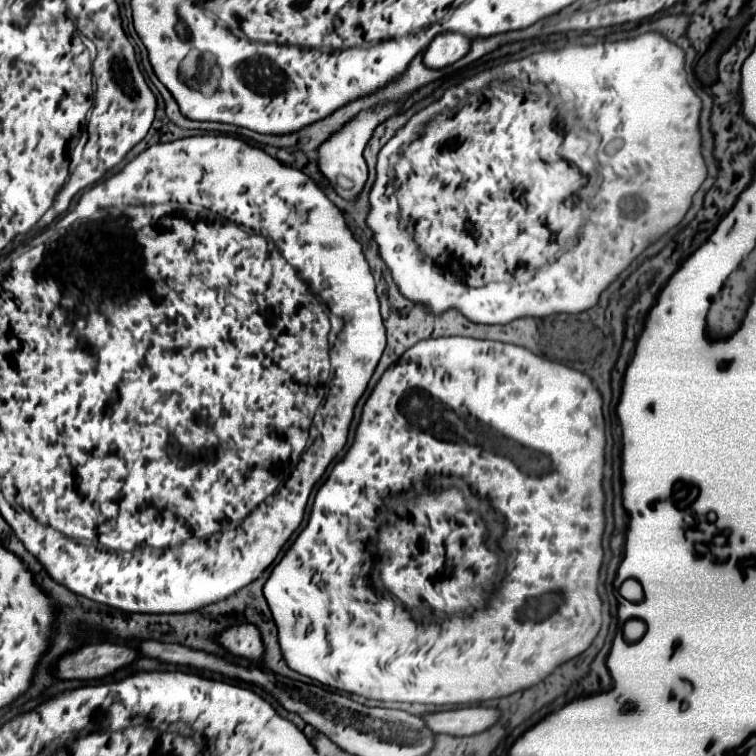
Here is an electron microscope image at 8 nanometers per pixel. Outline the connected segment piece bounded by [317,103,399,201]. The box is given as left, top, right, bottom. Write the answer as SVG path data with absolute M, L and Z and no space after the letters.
M389 103L381 109L373 109L367 113L361 113L359 117L355 117L349 125L345 125L341 131L337 131L335 135L331 135L331 139L327 139L321 147L319 147L319 169L321 173L329 179L331 187L335 189L335 193L347 201L353 201L359 197L365 181L367 181L367 165L363 159L363 149L373 133L373 129L387 119L391 113L395 113L399 107L395 103Z

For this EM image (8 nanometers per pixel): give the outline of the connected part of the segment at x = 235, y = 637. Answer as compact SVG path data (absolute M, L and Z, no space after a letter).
M239 625L239 627L225 629L225 633L221 633L219 641L233 655L251 659L253 663L259 661L261 655L263 655L261 635L259 635L259 631L253 625Z

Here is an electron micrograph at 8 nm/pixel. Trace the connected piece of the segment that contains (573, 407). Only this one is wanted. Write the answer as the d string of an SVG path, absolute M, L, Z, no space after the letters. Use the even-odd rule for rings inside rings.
M447 336L425 339L413 345L403 353L403 357L391 365L381 381L377 383L375 391L367 399L363 407L363 415L355 433L355 441L347 455L333 467L329 479L325 485L315 495L311 517L307 527L299 533L295 543L289 547L285 557L279 561L279 565L273 567L263 593L265 599L271 607L273 619L277 623L279 631L279 645L283 651L283 659L287 665L305 675L311 677L319 683L325 683L333 689L347 691L361 695L365 699L377 699L377 701L405 701L405 703L425 703L425 705L453 705L453 703L475 703L475 701L487 701L487 699L497 699L511 695L515 691L527 689L531 685L537 685L543 681L553 669L575 655L583 653L591 641L595 639L599 627L601 627L601 599L597 595L597 581L599 581L599 567L603 559L603 549L601 549L601 535L605 529L605 515L603 515L603 449L605 449L605 423L603 423L603 413L601 413L603 399L597 391L597 387L591 383L591 379L575 369L569 369L561 363L549 361L545 357L533 355L531 351L519 347L519 345L509 345L509 343L499 343L499 341L486 339L471 339L463 336ZM499 443L515 443L519 451L513 451L509 447L509 457L501 455L497 449ZM517 453L523 453L525 465L515 459ZM531 455L539 455L539 459L547 459L547 469L539 471L533 465ZM440 476L461 477L469 484L471 491L485 499L495 511L499 511L505 517L506 530L499 544L506 554L506 569L503 580L496 586L501 588L493 589L493 586L500 581L500 558L493 555L493 539L501 535L501 517L493 513L493 509L487 507L487 511L467 511L471 505L483 505L479 501L465 501L463 491L455 485L441 489L429 489L429 493L419 493L409 501L399 501L393 505L393 509L387 511L387 519L381 523L381 529L377 529L377 509L384 508L388 497L411 492L414 485L426 477L430 481L433 477ZM377 536L377 553L379 557L372 557L367 549L369 541ZM487 593L490 603L492 596L497 596L497 601L489 605L489 609L481 609L481 613L473 613L473 617L464 617L480 604L486 602ZM455 612L460 613L457 621L445 621L445 625L439 625L442 620L453 616Z

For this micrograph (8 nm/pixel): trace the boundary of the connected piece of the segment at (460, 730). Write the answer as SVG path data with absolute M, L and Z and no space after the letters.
M461 707L451 711L437 711L437 713L423 713L421 719L433 733L447 733L447 735L475 735L489 729L499 717L497 709L487 707Z

